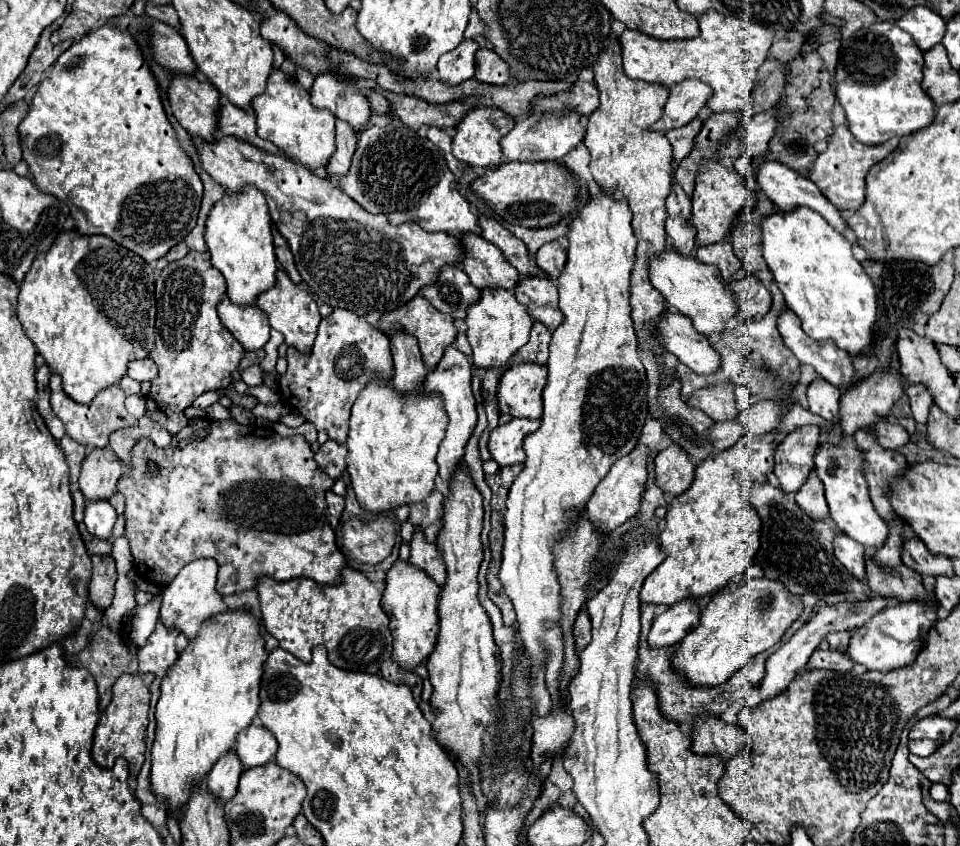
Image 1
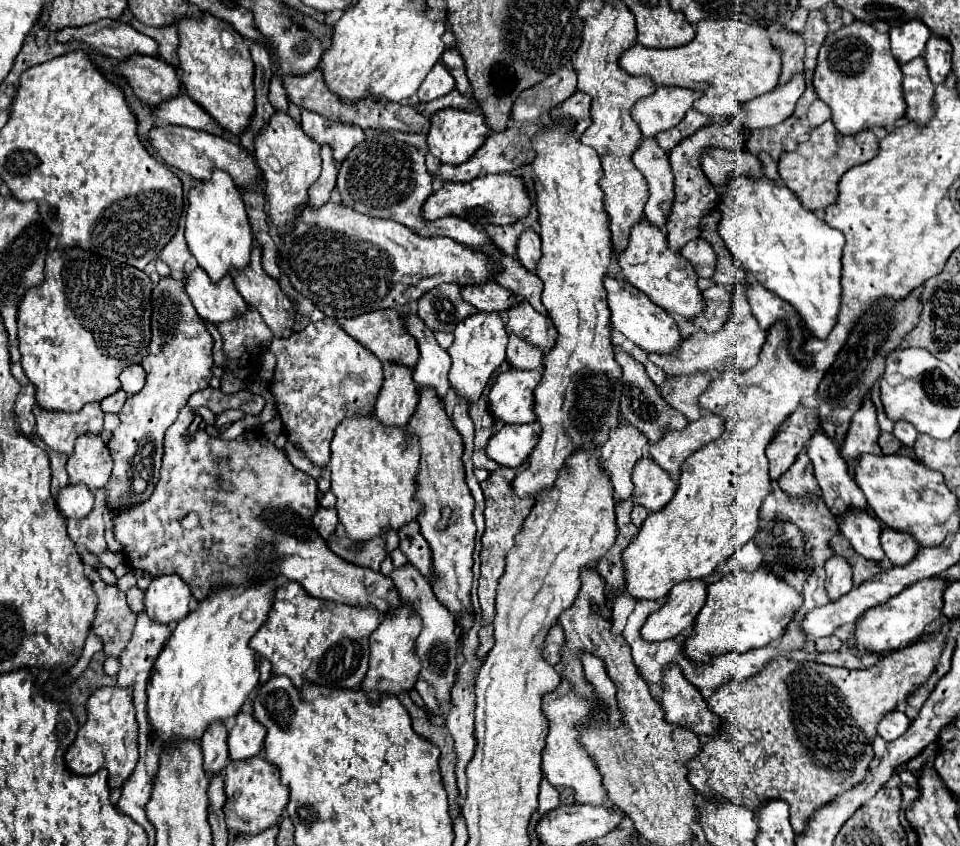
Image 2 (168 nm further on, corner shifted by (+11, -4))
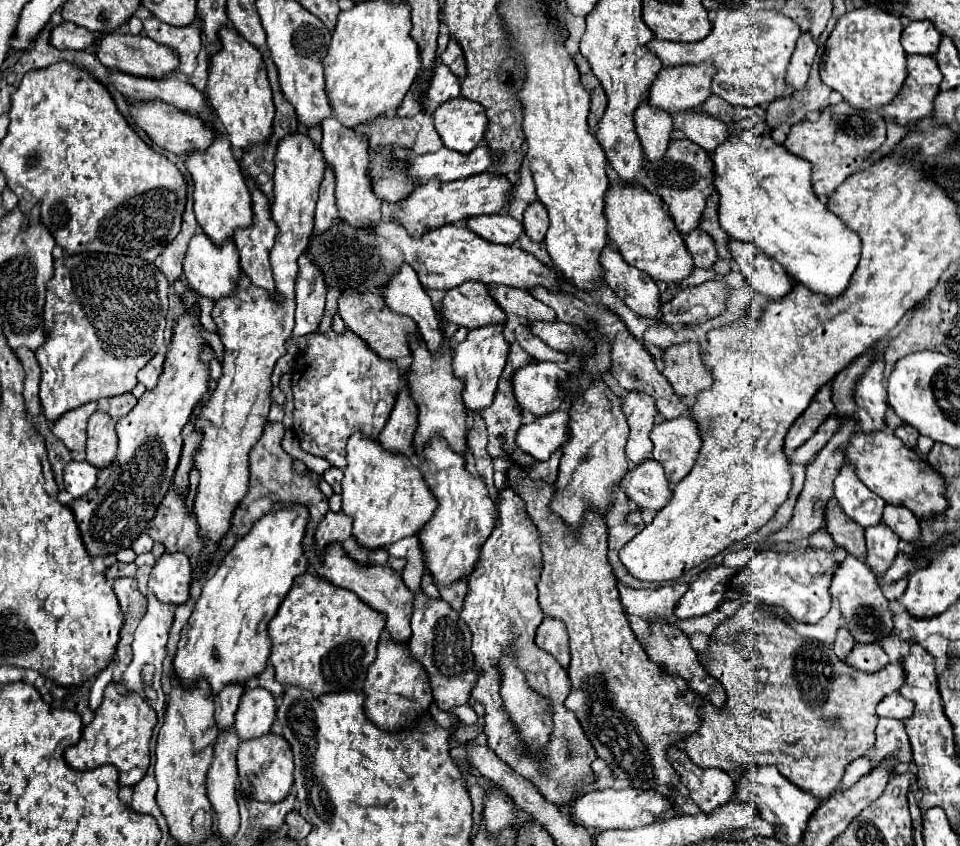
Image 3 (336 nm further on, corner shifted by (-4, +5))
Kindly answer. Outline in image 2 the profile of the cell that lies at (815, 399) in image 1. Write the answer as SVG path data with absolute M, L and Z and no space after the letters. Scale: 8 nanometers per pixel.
M821 428L813 432L809 444L807 444L807 454L809 454L809 460L813 462L815 466L815 478L819 482L819 488L821 488L821 496L825 500L825 504L829 506L829 510L833 514L841 514L845 512L847 508L861 508L861 510L867 510L867 500L863 496L863 492L859 490L859 486L855 484L855 480L849 476L847 472L847 462L841 458L839 454L839 448L837 444L833 442L833 438L829 438Z

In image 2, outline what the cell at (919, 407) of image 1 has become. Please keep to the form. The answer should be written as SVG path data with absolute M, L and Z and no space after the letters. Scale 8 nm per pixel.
M895 422L895 430L893 434L909 448L913 448L915 438L917 438L917 430L913 430L913 426L909 426L909 422Z

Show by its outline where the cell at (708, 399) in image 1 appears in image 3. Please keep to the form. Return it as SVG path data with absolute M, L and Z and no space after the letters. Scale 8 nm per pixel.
M696 341L664 349L662 361L662 375L668 379L674 393L684 401L694 399L698 391L704 391L712 385L712 375L700 361L700 345Z

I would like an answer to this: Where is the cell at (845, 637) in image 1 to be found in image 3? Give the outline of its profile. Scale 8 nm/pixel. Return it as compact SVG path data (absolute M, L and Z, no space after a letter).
M840 629L838 631L838 637L836 637L836 641L834 641L834 653L844 661L846 657L848 657L848 653L852 651L852 647L854 647L854 637L850 635L850 631L848 629Z

